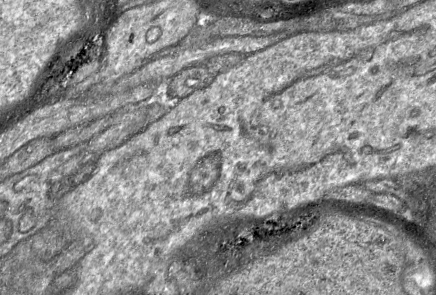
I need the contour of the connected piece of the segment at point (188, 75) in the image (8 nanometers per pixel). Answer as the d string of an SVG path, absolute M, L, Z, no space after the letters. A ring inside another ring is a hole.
M203 64L187 67L166 83L158 83L159 95L153 97L156 102L167 107L169 111L178 100L190 95L197 89L208 86L215 76Z

